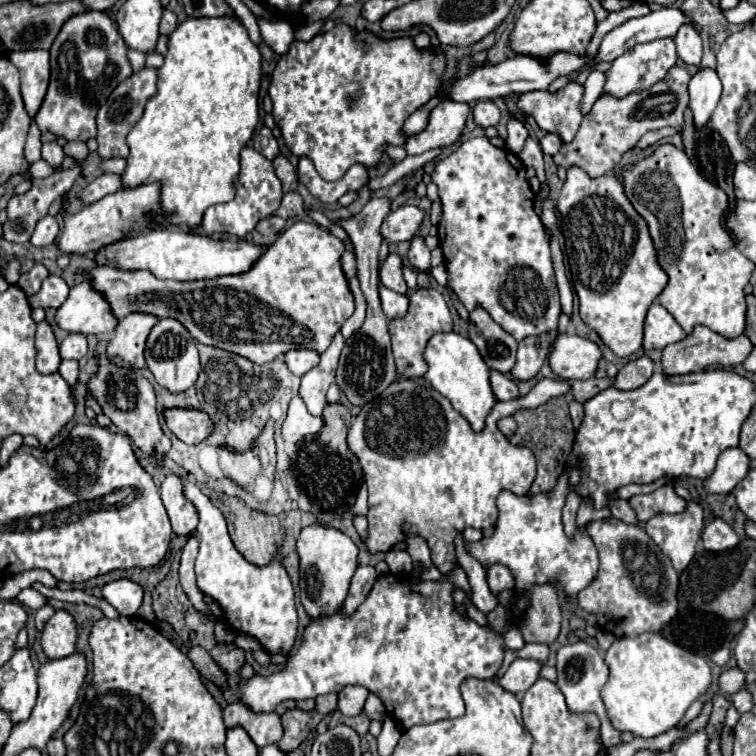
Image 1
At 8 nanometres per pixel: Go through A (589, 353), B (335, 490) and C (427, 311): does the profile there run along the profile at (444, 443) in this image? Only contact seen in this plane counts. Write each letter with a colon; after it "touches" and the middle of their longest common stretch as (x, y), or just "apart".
A: touches (560, 379)
B: touches (352, 452)
C: touches (410, 378)

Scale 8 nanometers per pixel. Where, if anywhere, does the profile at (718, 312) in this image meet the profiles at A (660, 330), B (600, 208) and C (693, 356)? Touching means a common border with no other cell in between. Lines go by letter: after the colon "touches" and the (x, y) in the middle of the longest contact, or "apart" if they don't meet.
A: touches (672, 316)
B: touches (649, 234)
C: touches (715, 332)

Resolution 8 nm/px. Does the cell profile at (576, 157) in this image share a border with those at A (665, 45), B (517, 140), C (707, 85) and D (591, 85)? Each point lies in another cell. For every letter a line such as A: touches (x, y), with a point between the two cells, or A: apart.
A: touches (640, 91)
B: apart
C: touches (688, 92)
D: touches (592, 106)

